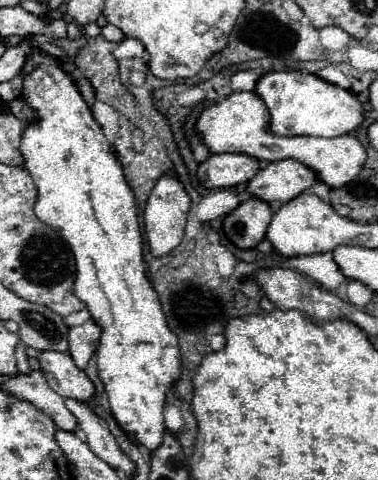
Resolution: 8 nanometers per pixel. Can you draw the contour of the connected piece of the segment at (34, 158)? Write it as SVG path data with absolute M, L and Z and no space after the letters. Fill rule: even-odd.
M32 50L28 54L22 74L22 98L38 112L38 122L26 126L20 144L20 152L26 160L24 168L30 172L38 188L38 202L34 206L34 212L44 224L56 228L74 252L74 296L78 296L86 304L88 312L102 328L96 362L116 422L124 432L134 432L138 442L144 444L148 450L154 450L160 446L162 434L166 430L162 416L166 390L180 376L180 346L178 336L168 328L158 294L150 278L146 276L146 266L142 260L142 234L138 226L134 194L124 180L122 166L118 164L116 154L110 150L102 128L94 120L72 76L66 74L54 58L40 56L38 50Z

